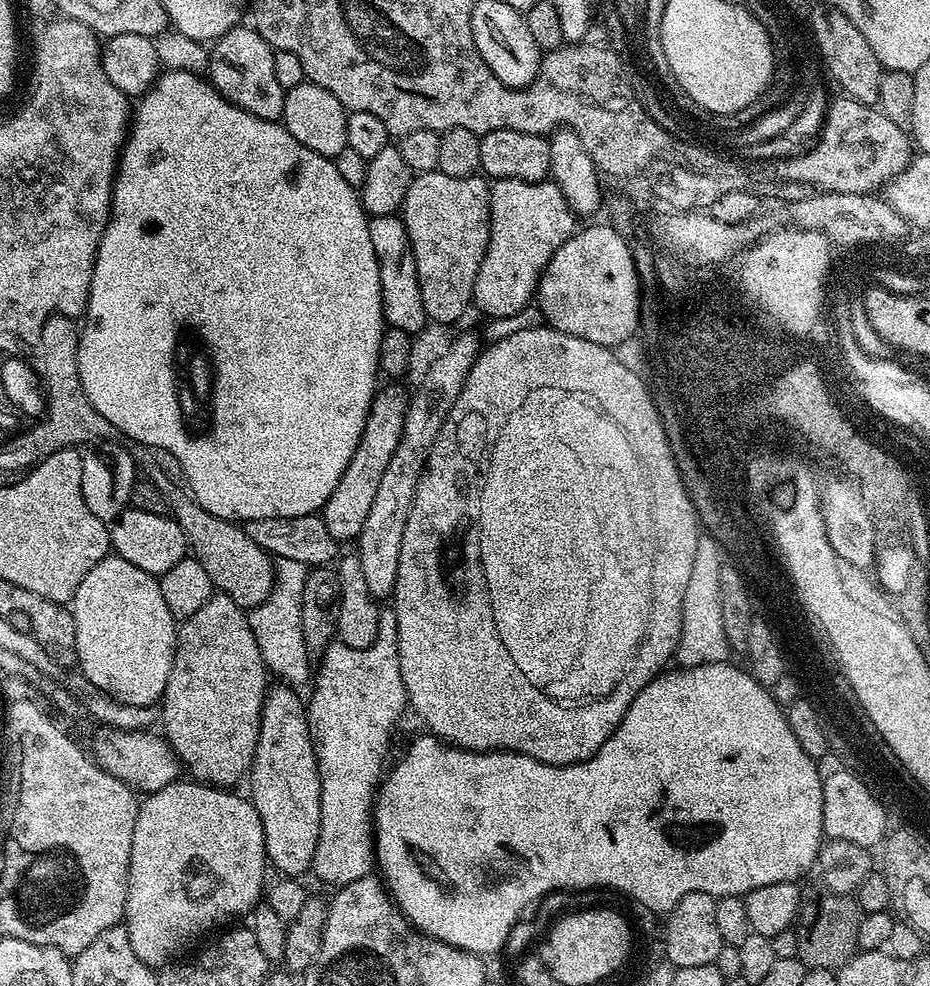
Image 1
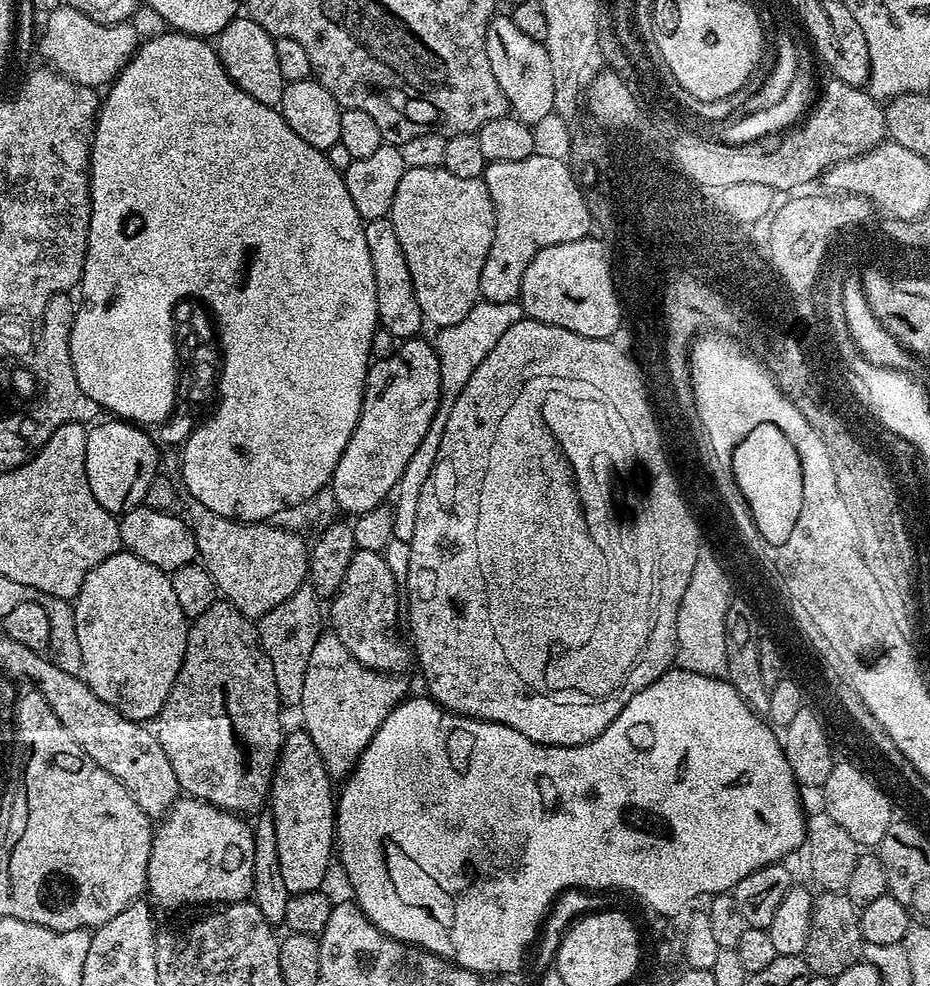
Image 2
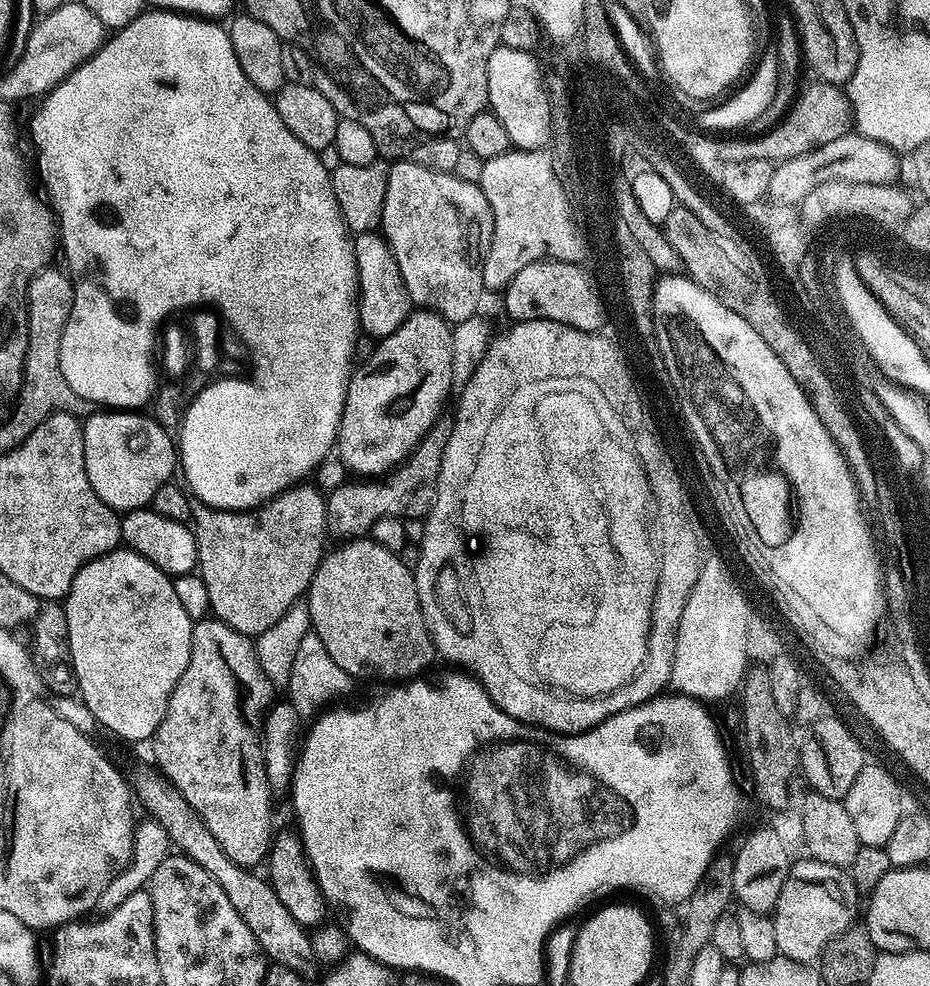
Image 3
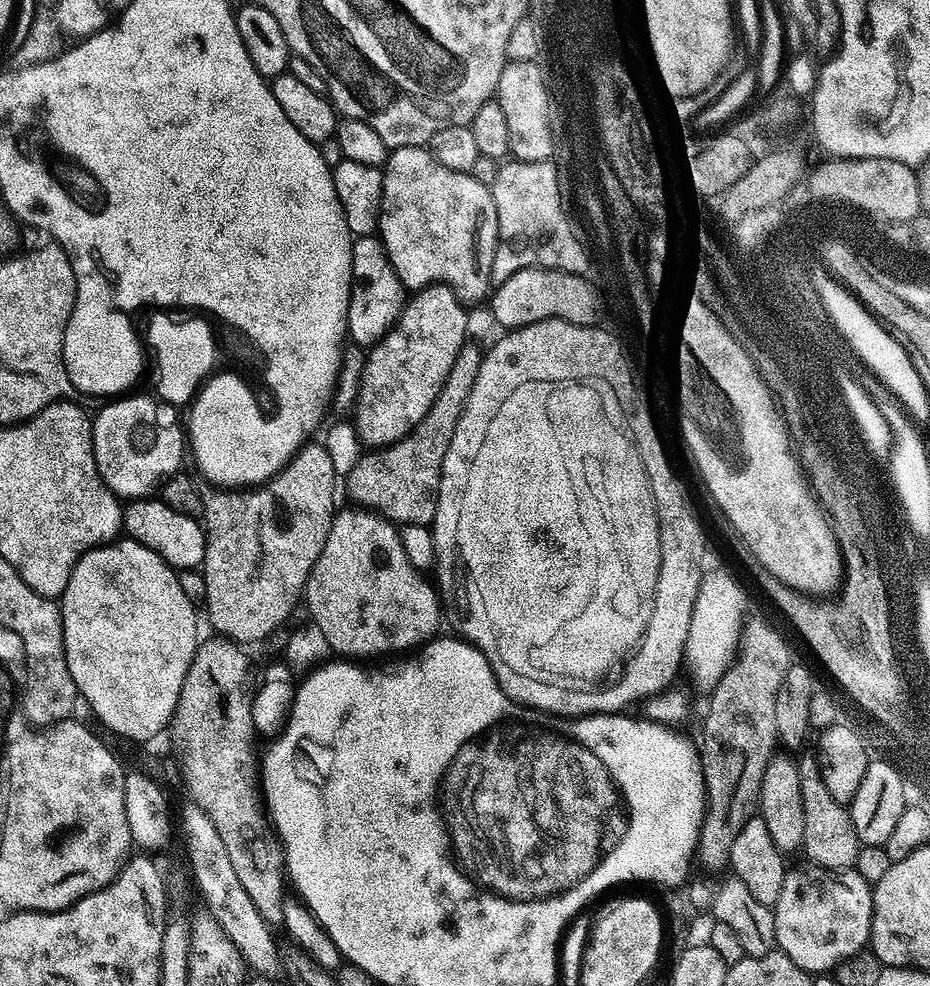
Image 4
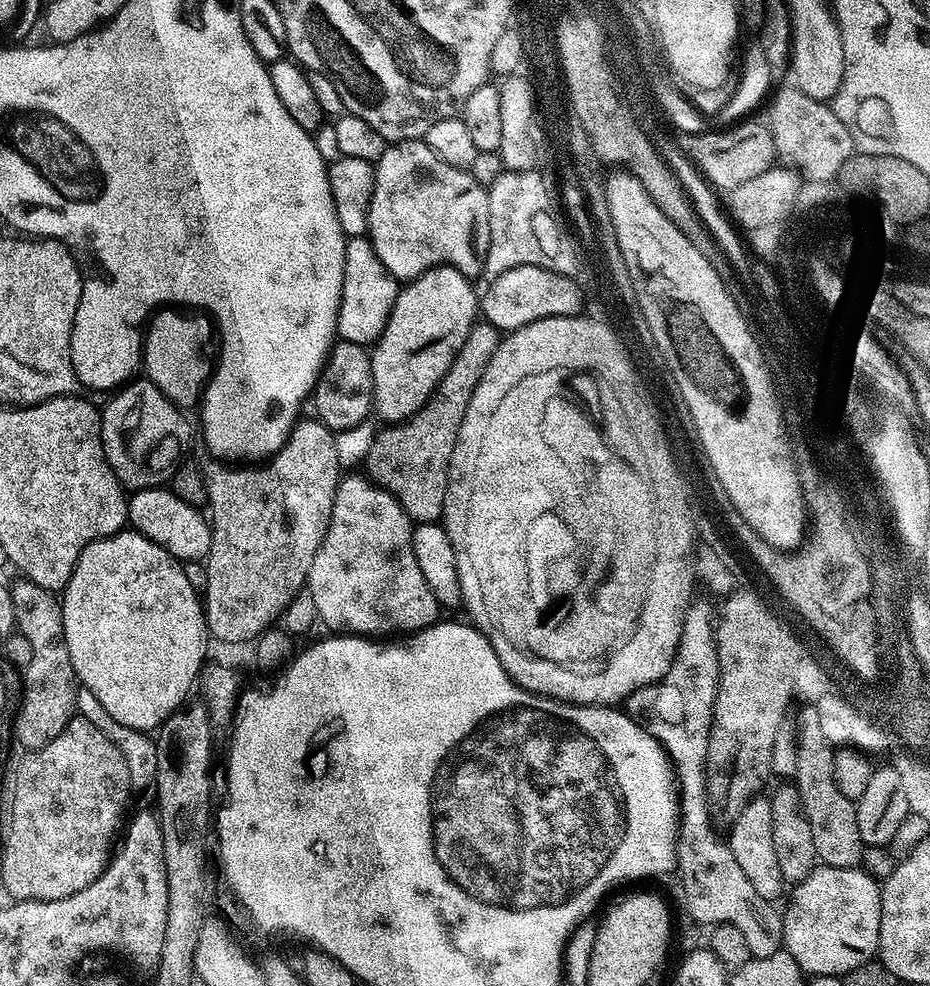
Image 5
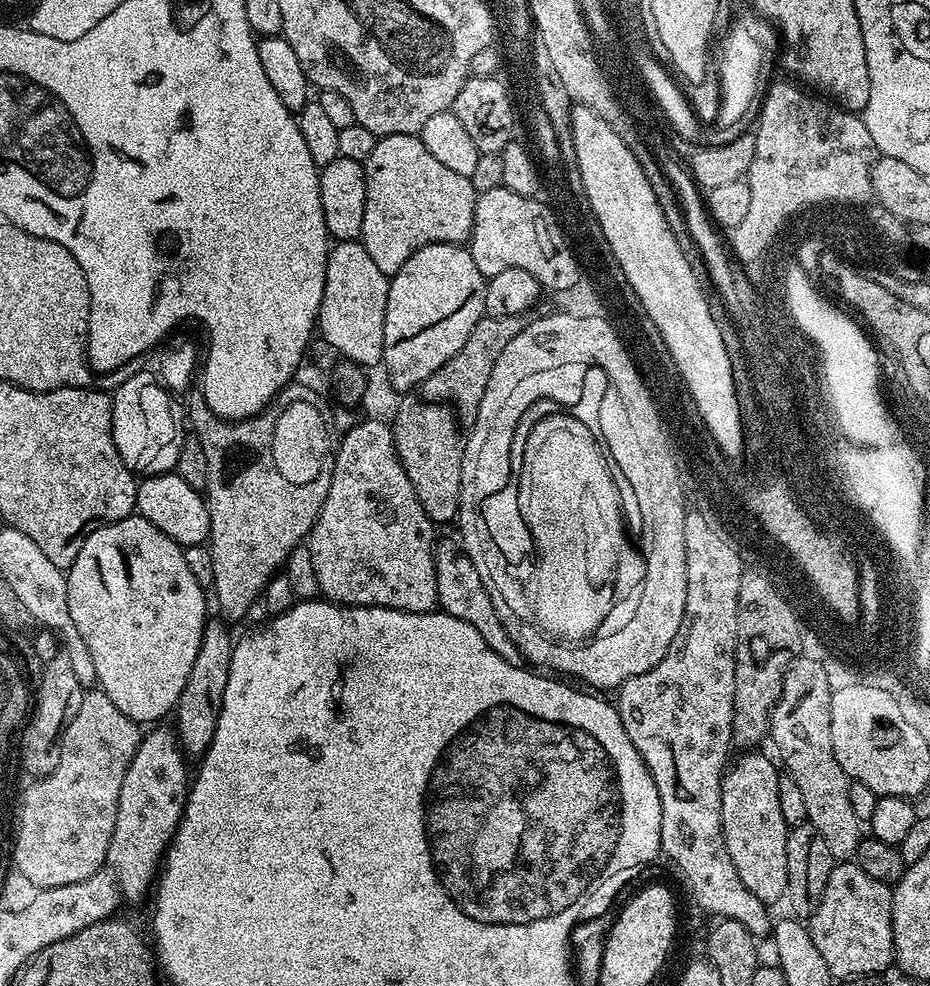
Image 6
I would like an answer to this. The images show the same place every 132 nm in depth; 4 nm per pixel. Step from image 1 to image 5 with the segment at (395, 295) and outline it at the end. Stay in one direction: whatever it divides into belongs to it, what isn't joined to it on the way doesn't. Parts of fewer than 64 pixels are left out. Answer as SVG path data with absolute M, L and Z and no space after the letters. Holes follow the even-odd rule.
M367 235L351 237L344 245L344 277L336 330L341 341L363 346L375 345L394 310L401 285L391 276Z

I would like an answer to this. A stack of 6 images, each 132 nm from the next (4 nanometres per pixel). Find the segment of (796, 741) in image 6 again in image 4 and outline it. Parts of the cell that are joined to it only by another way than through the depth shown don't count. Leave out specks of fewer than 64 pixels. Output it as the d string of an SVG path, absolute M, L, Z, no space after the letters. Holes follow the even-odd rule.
M811 755L799 757L800 785L802 786L802 814L806 814L806 834L802 852L809 856L817 868L852 868L862 847L852 825L852 813L847 807L834 802L826 782L822 782L820 768Z

